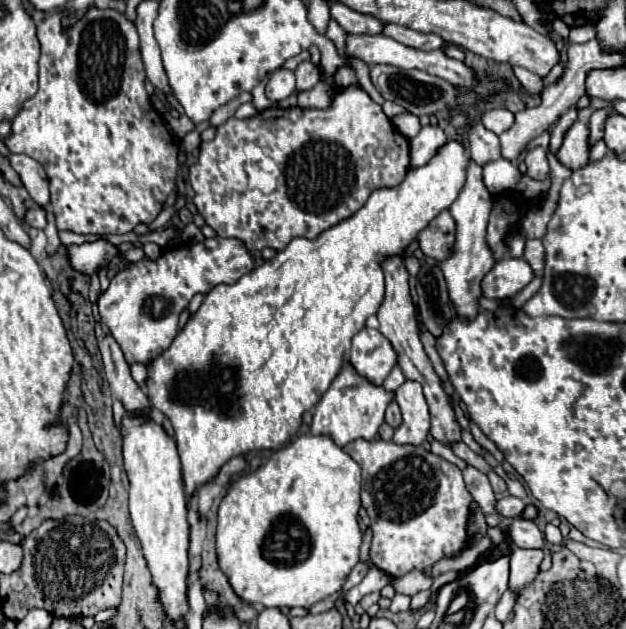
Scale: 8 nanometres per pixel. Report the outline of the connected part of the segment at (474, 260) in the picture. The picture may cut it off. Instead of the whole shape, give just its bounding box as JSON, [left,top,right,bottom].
[441,162,495,318]

